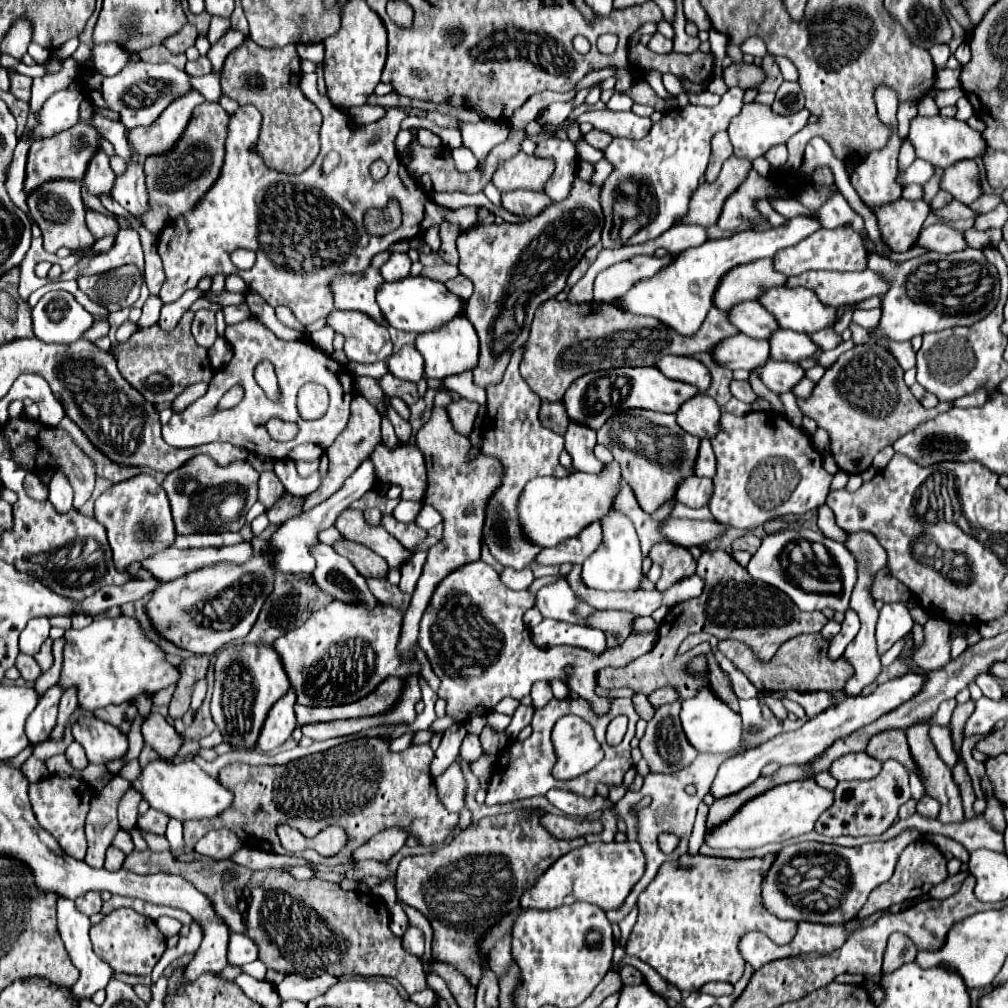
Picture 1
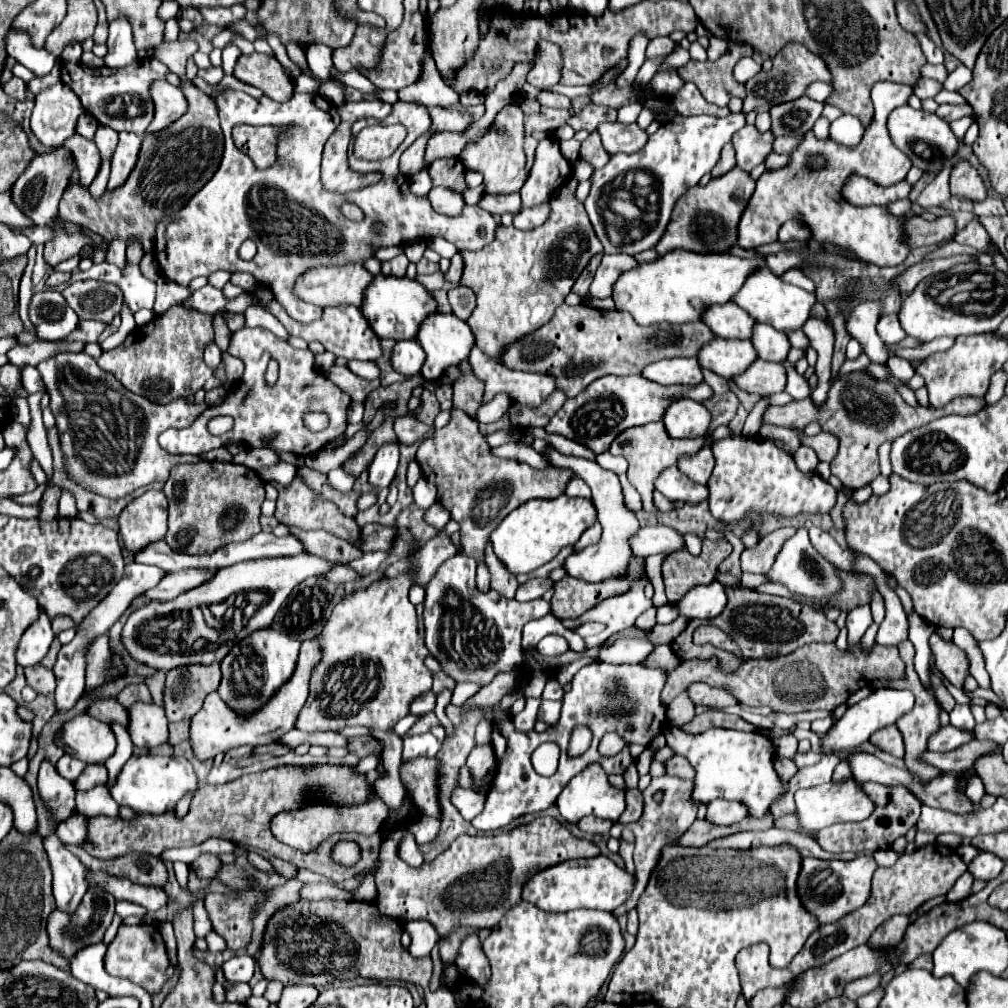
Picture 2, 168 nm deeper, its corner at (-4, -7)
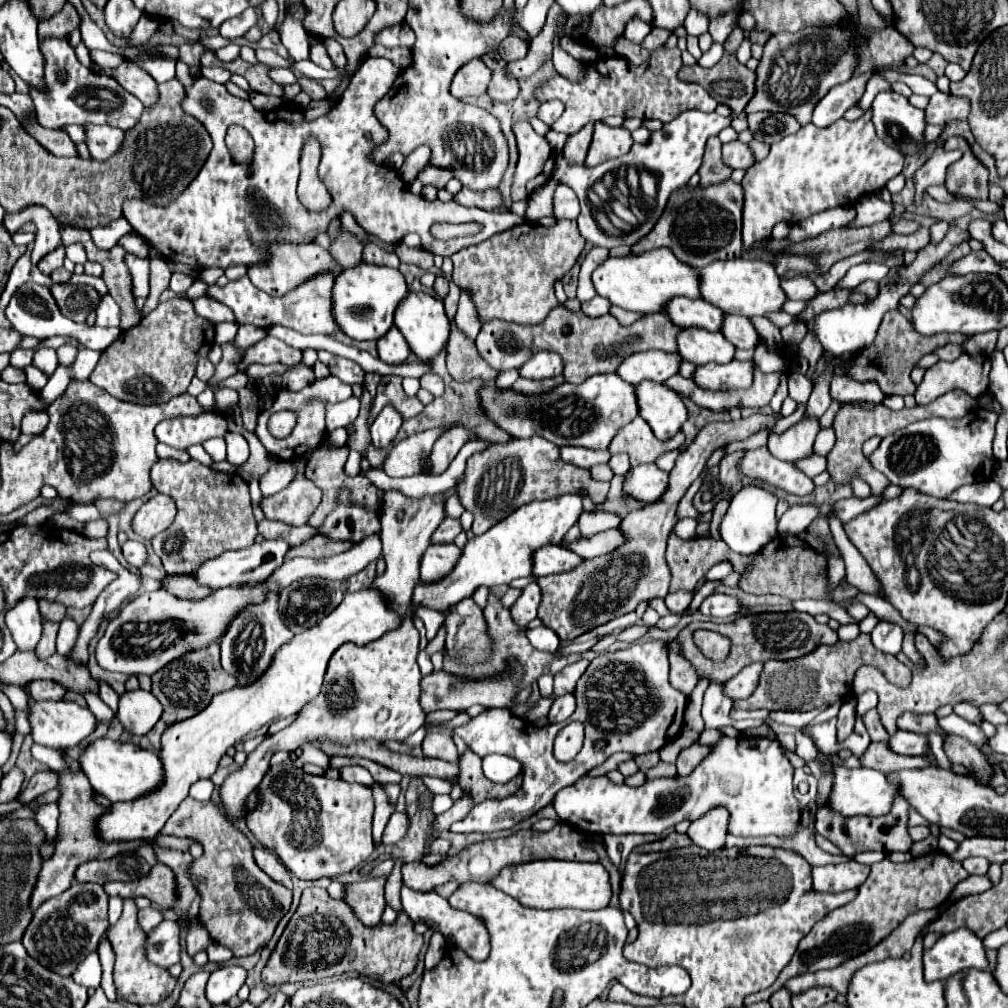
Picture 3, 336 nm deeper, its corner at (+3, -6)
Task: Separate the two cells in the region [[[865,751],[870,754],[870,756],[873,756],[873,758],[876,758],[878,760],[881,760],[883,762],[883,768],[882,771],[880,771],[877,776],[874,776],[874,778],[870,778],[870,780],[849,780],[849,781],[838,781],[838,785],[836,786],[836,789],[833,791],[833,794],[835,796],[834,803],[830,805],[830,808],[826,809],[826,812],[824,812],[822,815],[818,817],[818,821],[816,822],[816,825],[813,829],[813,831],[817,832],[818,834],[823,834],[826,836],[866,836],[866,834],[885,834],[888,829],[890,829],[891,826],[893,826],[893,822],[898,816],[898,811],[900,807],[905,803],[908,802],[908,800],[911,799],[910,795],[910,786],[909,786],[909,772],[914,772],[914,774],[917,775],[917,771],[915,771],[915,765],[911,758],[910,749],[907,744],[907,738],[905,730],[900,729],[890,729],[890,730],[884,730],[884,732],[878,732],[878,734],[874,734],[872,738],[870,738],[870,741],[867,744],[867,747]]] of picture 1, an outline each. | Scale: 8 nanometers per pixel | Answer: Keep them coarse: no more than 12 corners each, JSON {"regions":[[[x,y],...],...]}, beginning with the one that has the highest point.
{"regions":[[[905,730],[874,734],[865,751],[881,762],[897,760],[917,775]],[[883,762],[870,780],[838,781],[813,831],[885,834],[911,799],[909,772]]]}

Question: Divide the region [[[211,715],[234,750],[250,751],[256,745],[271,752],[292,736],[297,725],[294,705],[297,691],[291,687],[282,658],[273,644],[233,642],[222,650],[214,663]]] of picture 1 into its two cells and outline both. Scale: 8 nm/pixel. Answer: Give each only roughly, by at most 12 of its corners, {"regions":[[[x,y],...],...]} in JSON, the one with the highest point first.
{"regions":[[[233,642],[214,663],[211,715],[250,751],[291,688],[273,644]],[[291,687],[270,708],[257,740],[271,752],[298,726],[297,691]]]}

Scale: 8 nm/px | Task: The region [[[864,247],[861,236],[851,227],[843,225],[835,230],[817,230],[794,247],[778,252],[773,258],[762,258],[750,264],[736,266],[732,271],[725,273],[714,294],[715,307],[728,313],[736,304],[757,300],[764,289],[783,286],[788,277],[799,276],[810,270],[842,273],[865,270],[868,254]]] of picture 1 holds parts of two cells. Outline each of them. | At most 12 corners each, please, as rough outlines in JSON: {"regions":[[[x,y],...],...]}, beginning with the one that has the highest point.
{"regions":[[[851,227],[817,230],[773,256],[782,275],[865,270]],[[773,258],[736,266],[722,277],[715,307],[757,300],[788,276]]]}

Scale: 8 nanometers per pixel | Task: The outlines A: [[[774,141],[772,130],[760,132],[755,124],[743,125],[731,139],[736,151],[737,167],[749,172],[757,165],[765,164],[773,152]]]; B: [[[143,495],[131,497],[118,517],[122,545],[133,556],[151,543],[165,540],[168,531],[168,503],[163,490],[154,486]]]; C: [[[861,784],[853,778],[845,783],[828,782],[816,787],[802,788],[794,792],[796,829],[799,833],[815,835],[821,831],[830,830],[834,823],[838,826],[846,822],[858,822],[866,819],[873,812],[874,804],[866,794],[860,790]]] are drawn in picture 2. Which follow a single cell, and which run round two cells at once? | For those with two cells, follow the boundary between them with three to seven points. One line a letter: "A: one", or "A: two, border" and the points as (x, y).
A: one
B: one
C: one

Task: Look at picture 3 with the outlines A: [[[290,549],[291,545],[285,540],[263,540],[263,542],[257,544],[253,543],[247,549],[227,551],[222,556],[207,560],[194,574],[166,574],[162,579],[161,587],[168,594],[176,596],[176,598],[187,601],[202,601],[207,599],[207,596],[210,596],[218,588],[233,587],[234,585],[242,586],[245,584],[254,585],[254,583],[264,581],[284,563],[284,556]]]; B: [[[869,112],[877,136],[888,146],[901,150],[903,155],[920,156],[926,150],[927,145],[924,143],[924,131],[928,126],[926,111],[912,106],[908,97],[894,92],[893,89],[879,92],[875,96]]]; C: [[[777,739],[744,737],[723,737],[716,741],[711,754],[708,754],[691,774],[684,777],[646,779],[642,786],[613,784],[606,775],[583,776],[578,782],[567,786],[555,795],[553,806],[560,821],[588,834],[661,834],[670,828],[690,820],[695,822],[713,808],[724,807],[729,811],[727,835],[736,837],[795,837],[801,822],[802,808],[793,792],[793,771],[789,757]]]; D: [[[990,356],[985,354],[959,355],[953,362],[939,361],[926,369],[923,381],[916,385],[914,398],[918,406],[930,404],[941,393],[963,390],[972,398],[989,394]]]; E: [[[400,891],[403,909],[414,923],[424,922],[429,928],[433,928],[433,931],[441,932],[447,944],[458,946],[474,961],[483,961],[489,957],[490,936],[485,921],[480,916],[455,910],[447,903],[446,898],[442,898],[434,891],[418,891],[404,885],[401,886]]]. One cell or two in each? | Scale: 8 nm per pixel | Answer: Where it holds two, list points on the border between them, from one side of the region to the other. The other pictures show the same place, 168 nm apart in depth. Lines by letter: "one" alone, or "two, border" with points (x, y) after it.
A: two, border (193, 574), (204, 585), (214, 589)
B: one
C: one
D: one
E: one

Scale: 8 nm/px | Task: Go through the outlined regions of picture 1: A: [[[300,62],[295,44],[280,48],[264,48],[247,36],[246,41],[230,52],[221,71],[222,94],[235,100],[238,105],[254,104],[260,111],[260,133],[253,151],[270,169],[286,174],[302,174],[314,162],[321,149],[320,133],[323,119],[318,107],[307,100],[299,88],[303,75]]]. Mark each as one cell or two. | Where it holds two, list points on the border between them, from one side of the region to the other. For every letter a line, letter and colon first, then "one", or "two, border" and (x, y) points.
A: one

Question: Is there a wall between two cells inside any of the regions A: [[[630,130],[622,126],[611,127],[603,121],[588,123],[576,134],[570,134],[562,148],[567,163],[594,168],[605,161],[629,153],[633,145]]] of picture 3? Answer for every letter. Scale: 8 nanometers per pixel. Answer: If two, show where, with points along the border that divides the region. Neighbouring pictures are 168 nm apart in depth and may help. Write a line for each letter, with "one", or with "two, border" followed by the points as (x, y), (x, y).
A: two, border (594, 123), (590, 144), (584, 164)

